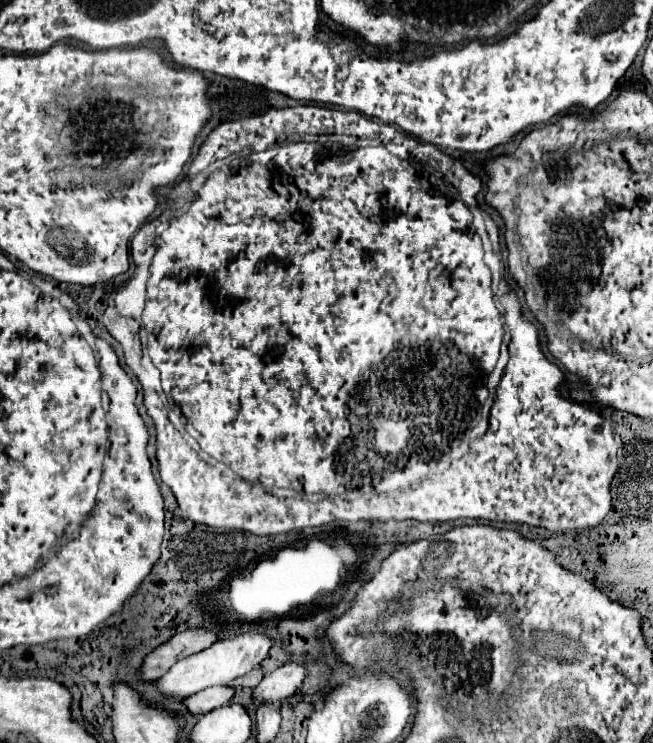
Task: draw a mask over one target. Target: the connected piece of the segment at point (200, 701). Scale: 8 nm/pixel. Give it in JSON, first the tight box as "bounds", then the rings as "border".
{"bounds":[182,686,234,716],"border":[[[222,686],[220,688],[208,688],[204,692],[190,696],[188,700],[184,700],[182,706],[184,706],[184,712],[188,712],[192,716],[202,716],[210,710],[216,710],[216,708],[228,704],[232,696],[234,696],[232,688],[222,688]]]}

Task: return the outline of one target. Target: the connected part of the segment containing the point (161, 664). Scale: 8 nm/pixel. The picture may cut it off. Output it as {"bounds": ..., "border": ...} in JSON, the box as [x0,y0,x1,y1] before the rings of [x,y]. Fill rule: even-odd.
{"bounds":[140,630,216,682],"border":[[[186,630],[182,634],[176,634],[172,640],[158,646],[142,660],[140,680],[152,682],[158,676],[164,676],[164,672],[168,672],[172,664],[190,654],[198,654],[200,650],[210,648],[212,642],[216,642],[216,636],[208,630]]]}

